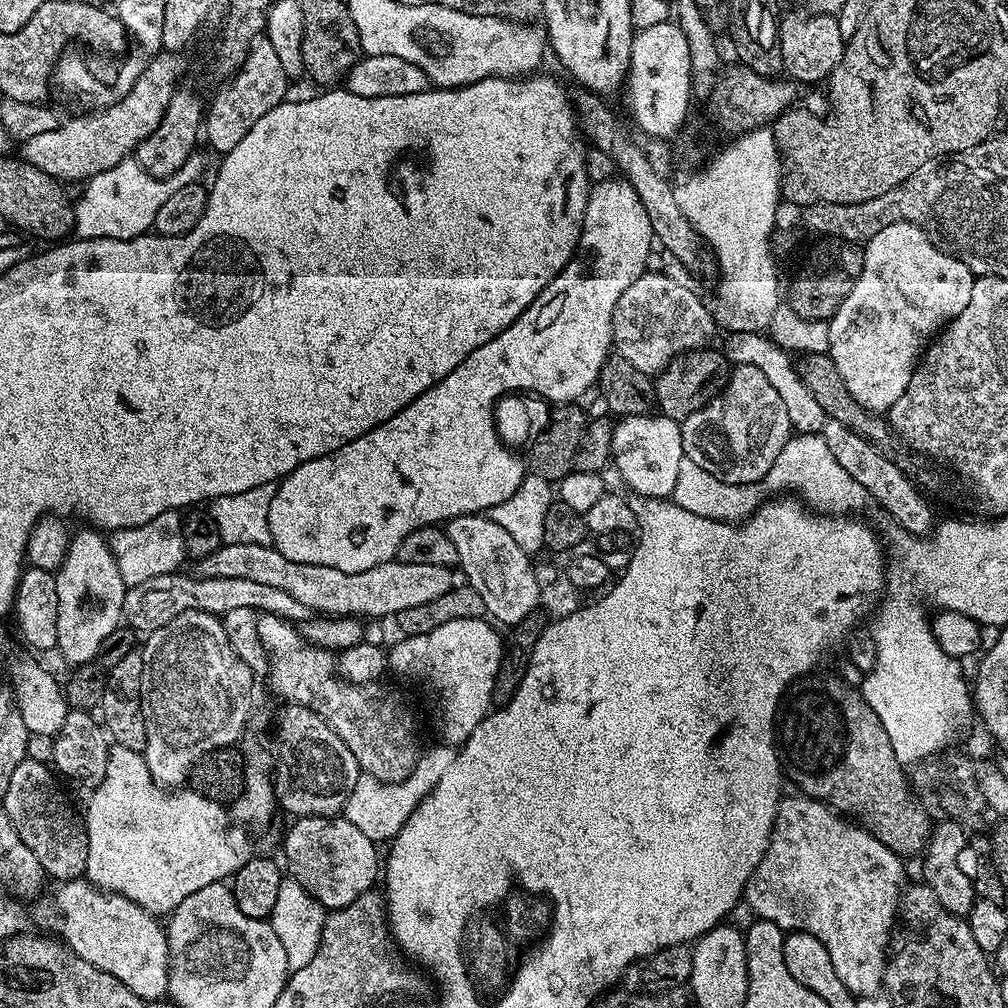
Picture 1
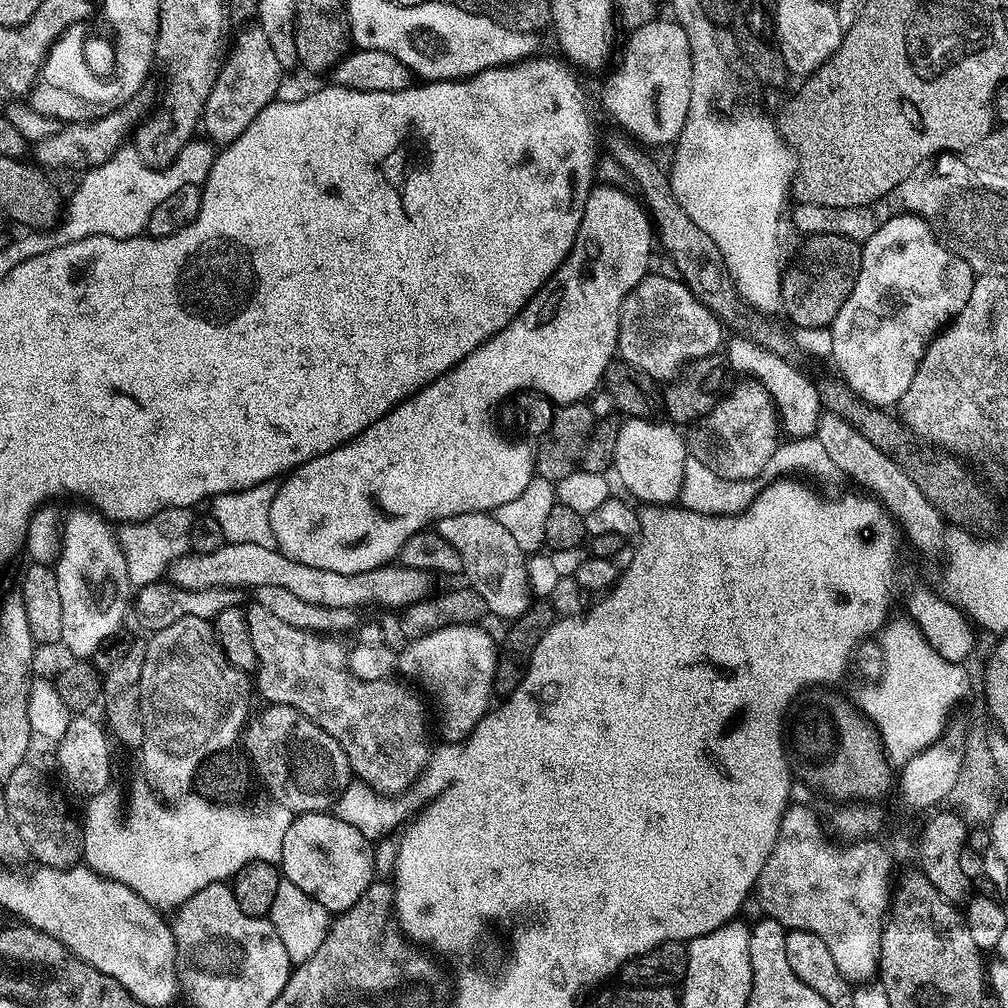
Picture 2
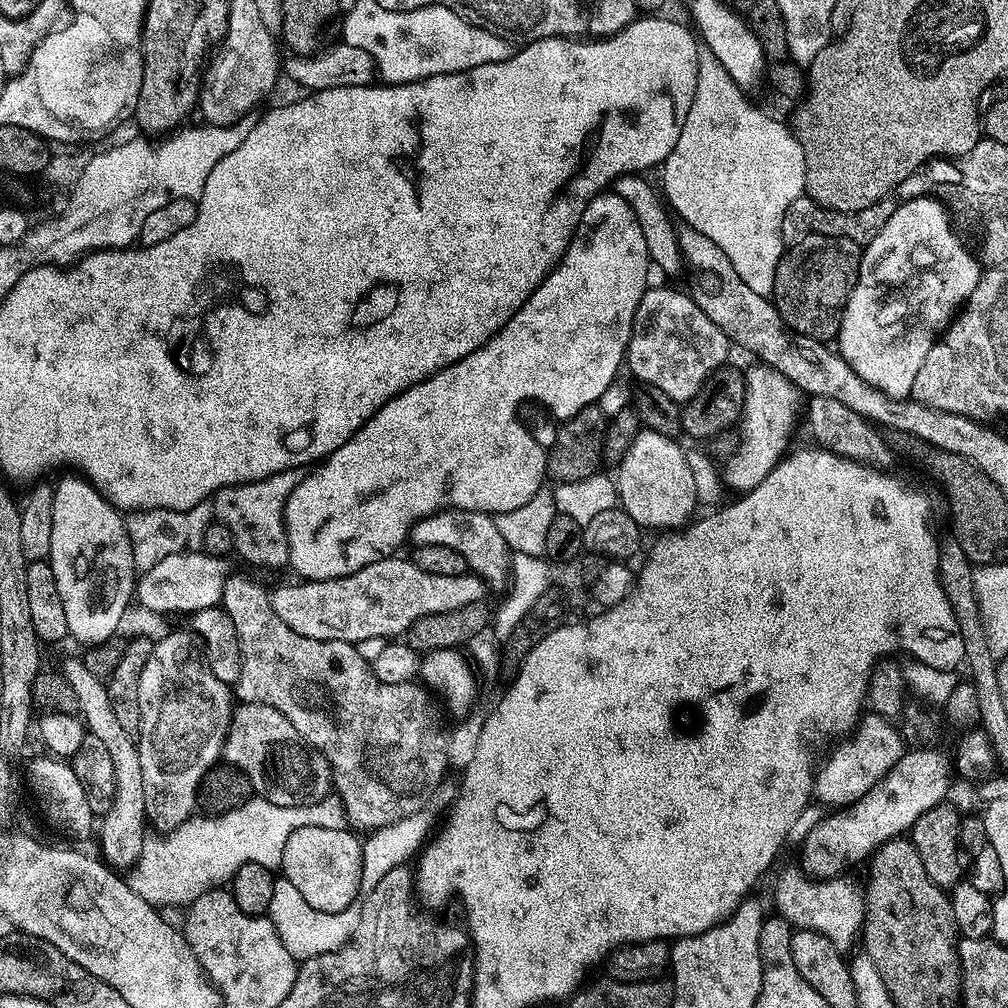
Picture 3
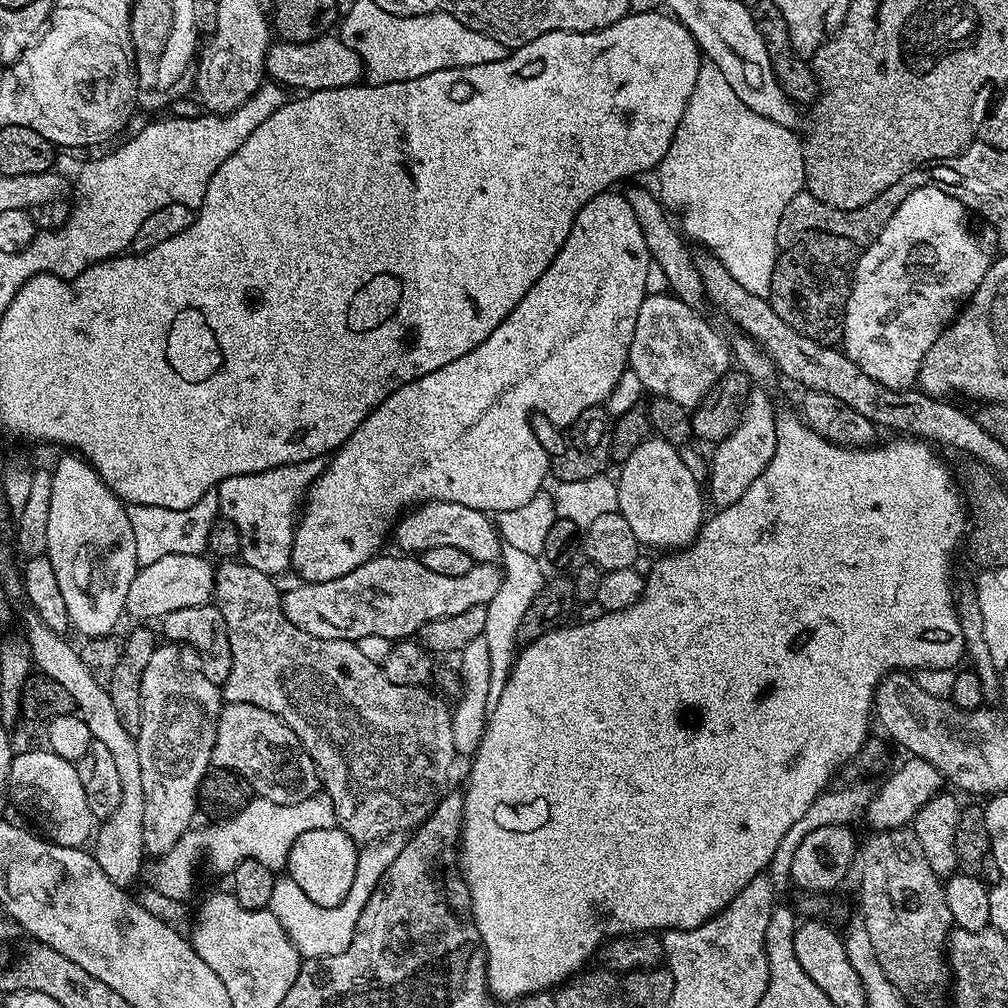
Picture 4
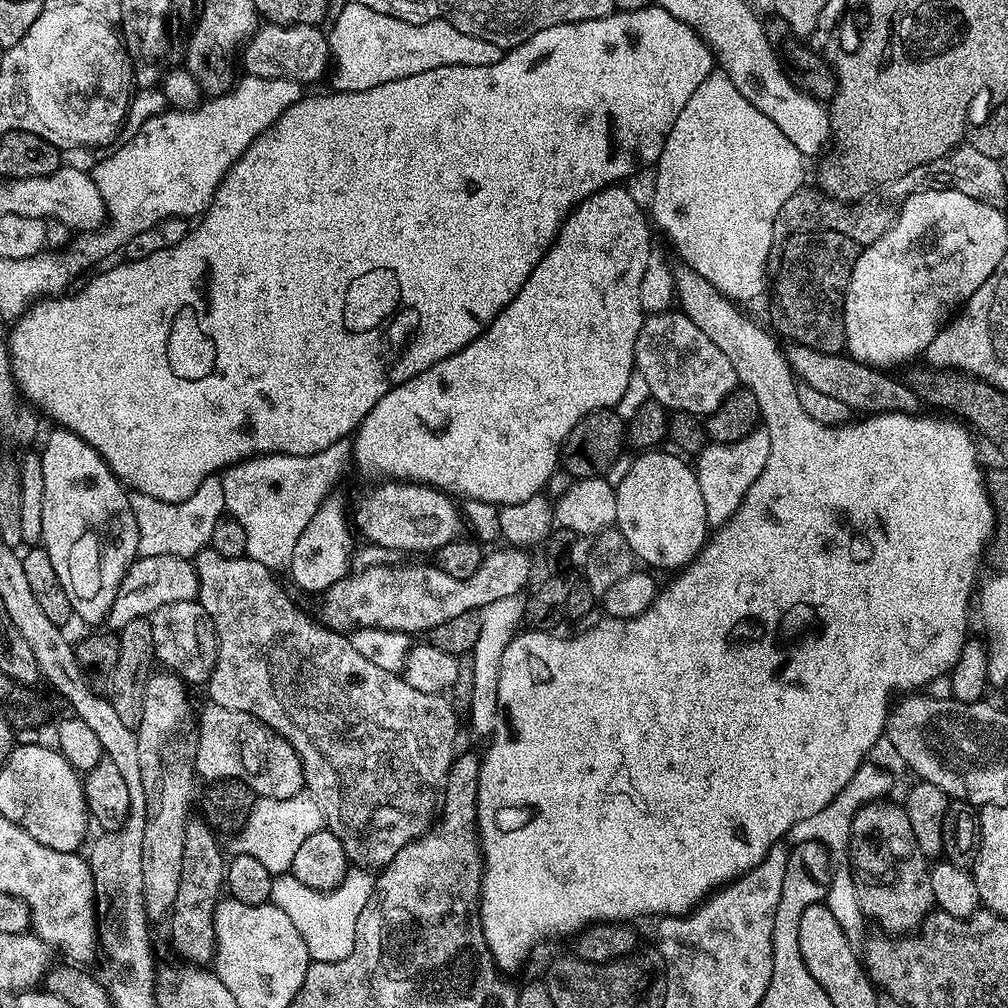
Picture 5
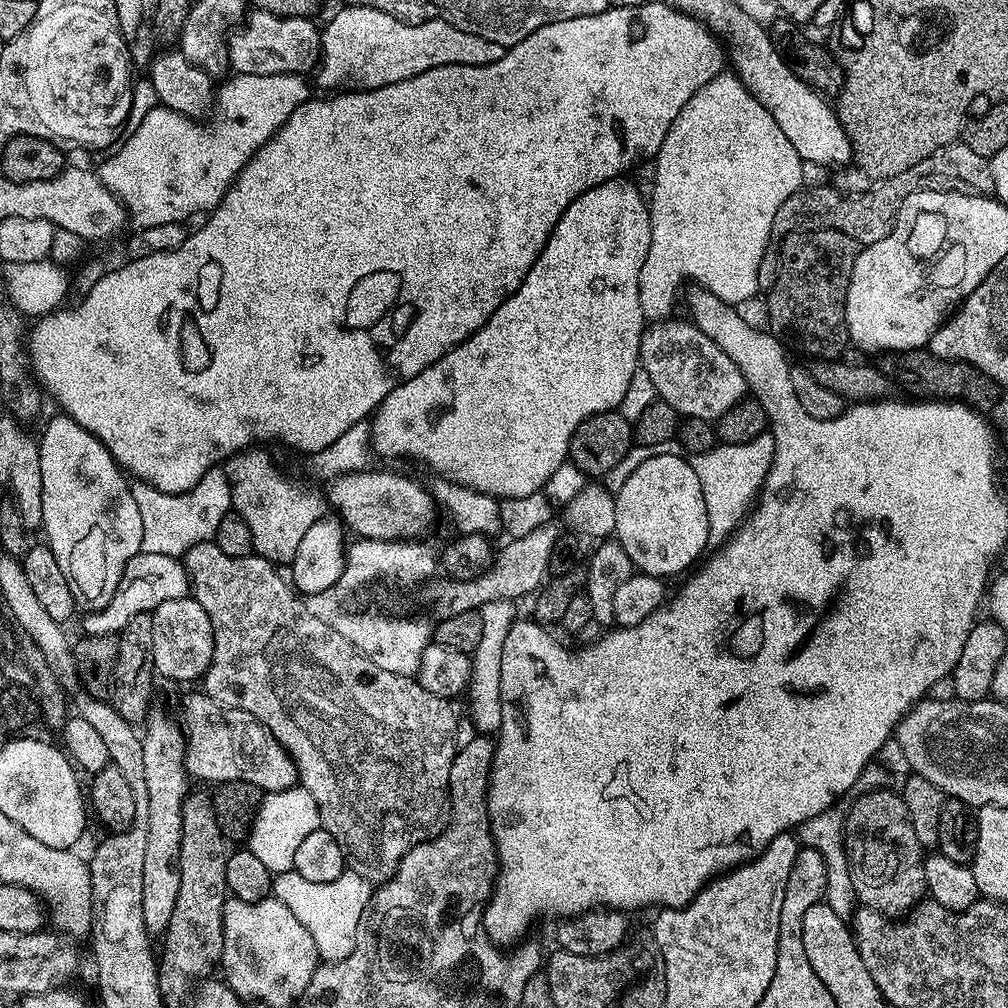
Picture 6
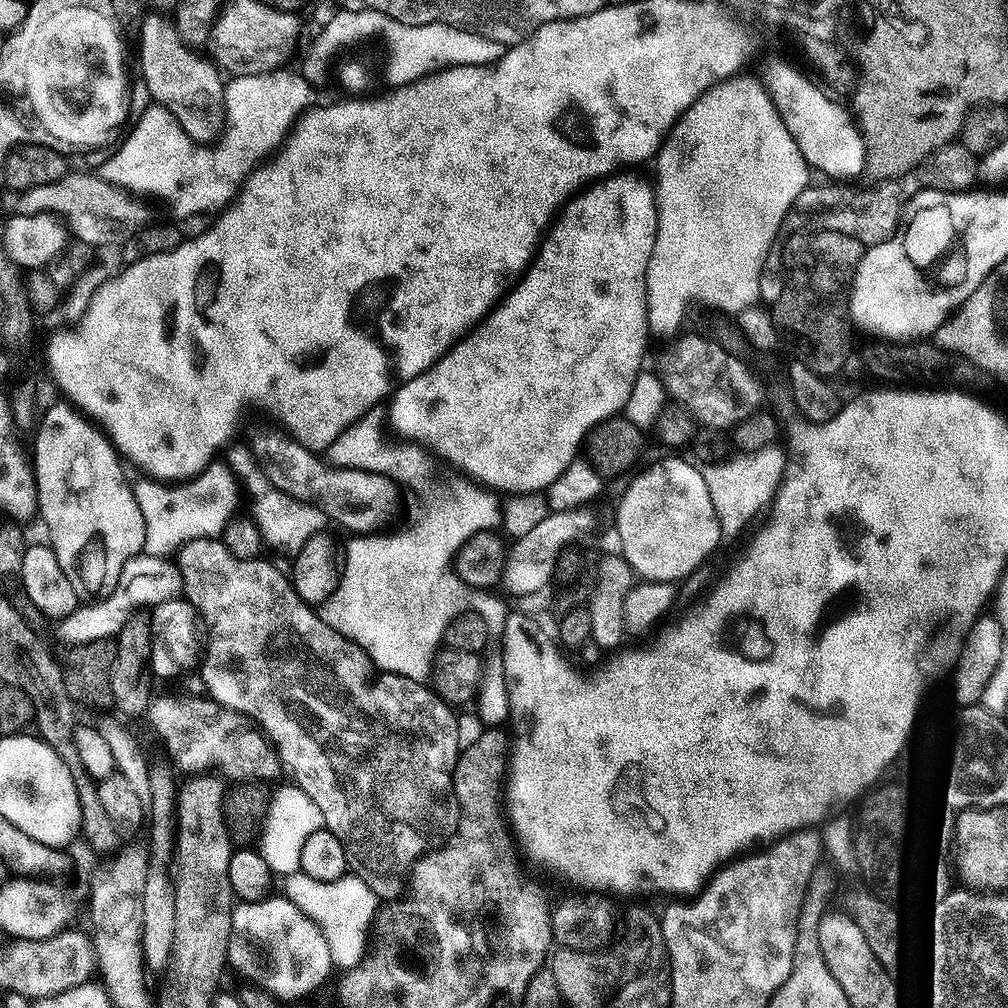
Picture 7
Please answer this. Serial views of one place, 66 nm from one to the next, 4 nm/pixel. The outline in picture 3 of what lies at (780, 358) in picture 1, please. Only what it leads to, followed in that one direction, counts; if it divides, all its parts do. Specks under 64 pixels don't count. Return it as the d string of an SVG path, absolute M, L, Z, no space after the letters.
M767 365L745 371L742 451L734 456L731 466L723 468L722 478L729 489L736 492L753 491L777 462L787 453L798 414L802 412L802 393L794 383Z

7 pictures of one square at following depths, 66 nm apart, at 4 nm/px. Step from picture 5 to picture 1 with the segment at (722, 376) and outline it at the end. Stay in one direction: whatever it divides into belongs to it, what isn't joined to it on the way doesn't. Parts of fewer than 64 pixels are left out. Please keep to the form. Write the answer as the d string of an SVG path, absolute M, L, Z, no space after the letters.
M648 270L643 276L637 276L614 306L612 347L615 355L626 358L626 362L638 366L638 370L650 377L655 377L684 352L709 347L715 332L716 324L707 306L686 285L660 272Z

